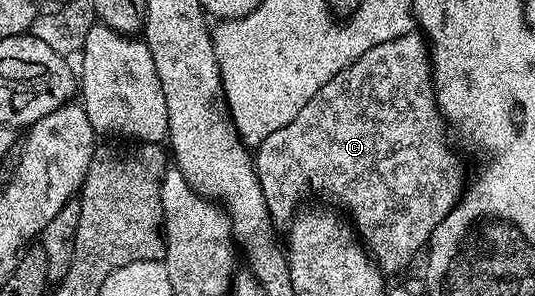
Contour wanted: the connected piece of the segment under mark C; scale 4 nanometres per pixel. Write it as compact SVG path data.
M418 32L365 51L361 59L329 79L288 125L273 131L254 150L257 179L265 191L272 222L290 222L310 189L331 189L336 203L351 209L350 220L359 240L384 274L401 272L411 256L430 242L437 223L453 211L465 193L463 173L454 151L447 146L443 125L445 118L435 101L429 46Z

